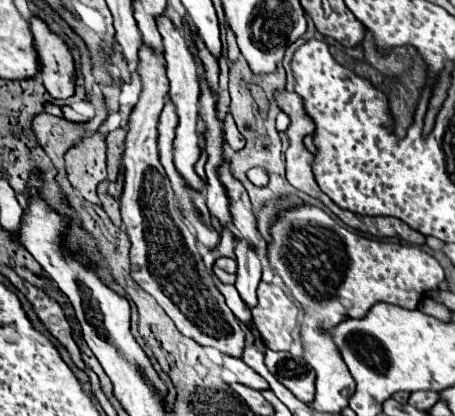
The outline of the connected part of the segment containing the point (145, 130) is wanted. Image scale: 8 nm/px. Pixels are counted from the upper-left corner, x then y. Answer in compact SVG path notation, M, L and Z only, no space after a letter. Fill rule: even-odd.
M145 42L139 50L139 76L145 88L129 116L121 194L123 228L131 240L131 276L159 302L183 336L201 346L217 348L227 356L241 358L245 348L245 332L233 312L225 306L223 294L217 290L211 272L205 268L195 236L177 210L171 184L167 182L167 174L163 174L163 166L159 162L157 120L167 98L165 58Z

